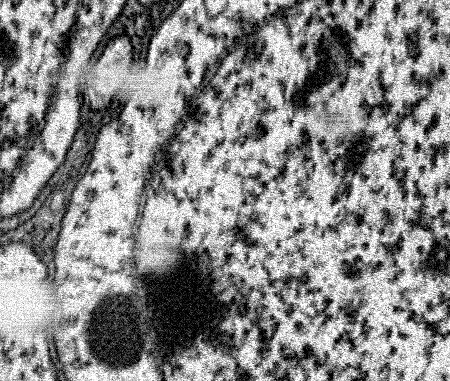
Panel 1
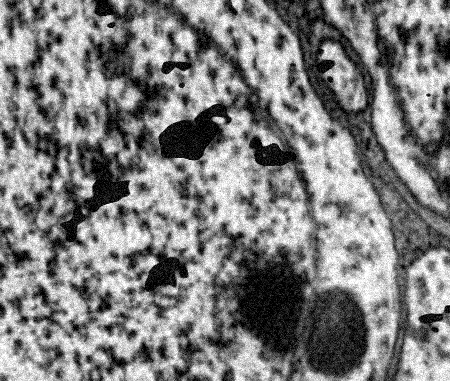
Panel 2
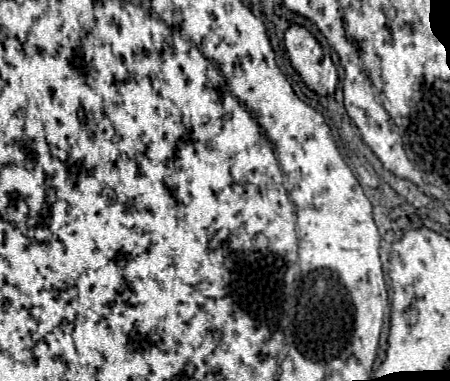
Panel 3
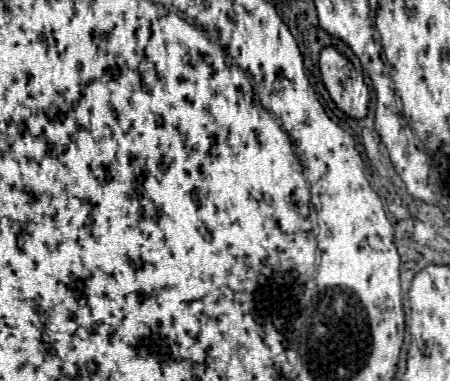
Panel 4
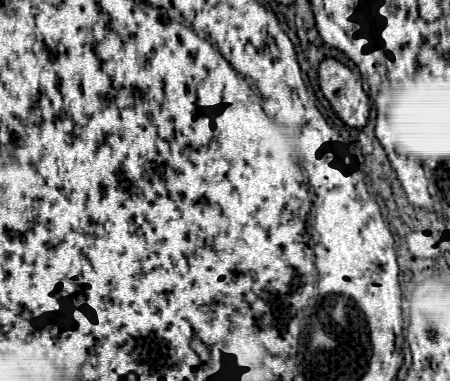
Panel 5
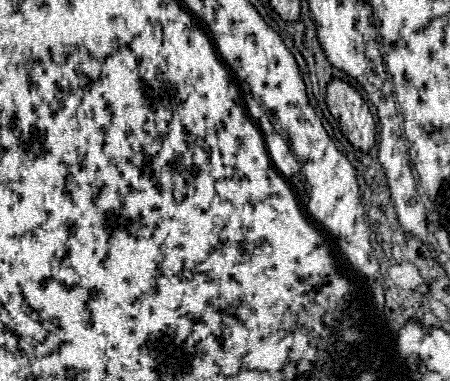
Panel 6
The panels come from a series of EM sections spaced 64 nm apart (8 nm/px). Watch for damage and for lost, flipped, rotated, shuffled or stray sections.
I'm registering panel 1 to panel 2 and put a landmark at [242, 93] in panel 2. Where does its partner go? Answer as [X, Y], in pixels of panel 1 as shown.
[207, 93]

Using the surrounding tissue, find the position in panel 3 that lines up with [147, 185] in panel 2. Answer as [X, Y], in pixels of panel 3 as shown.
[123, 179]

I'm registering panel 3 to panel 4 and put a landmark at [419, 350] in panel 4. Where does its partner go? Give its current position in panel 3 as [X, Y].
[406, 325]

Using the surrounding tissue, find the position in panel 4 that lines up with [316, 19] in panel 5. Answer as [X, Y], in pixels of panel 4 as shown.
[316, 12]

